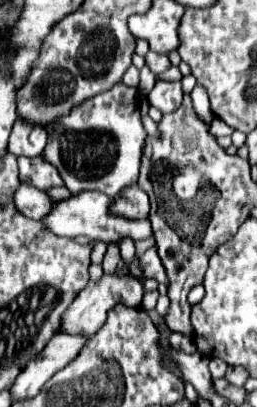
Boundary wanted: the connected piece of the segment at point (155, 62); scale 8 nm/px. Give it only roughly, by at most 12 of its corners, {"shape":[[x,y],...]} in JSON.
{"shape":[[147,53],[145,63],[155,75],[171,67],[167,55]]}

